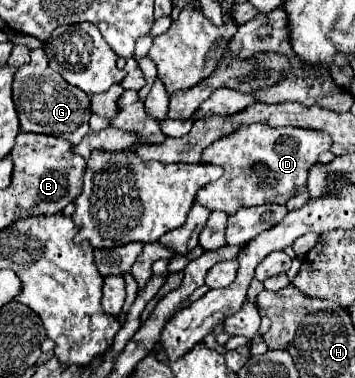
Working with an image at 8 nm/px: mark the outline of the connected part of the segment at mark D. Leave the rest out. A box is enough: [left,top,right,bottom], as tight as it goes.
[196,123,332,213]

